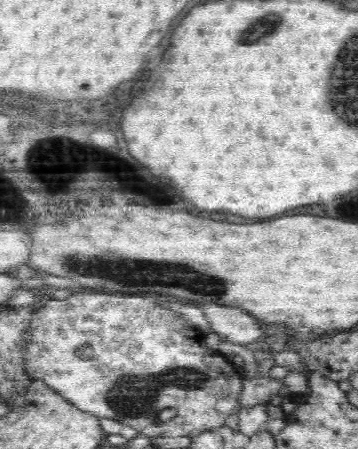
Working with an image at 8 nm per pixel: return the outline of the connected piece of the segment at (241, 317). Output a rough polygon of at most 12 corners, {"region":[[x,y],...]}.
{"region":[[201,305],[215,332],[235,344],[267,333],[263,319],[235,306]]}

